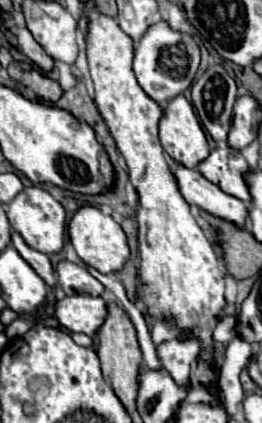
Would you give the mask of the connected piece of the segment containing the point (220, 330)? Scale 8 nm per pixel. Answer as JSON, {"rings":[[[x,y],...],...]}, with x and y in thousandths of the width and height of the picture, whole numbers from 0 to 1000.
{"rings":[[[855,747],[847,749],[821,773],[813,785],[817,809],[870,809],[874,801],[905,792],[905,749],[901,747]]]}

